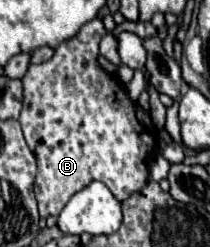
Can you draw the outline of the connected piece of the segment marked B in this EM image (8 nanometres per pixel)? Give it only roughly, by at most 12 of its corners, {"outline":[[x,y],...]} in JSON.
{"outline":[[90,20],[22,76],[42,218],[150,180],[144,110]]}

